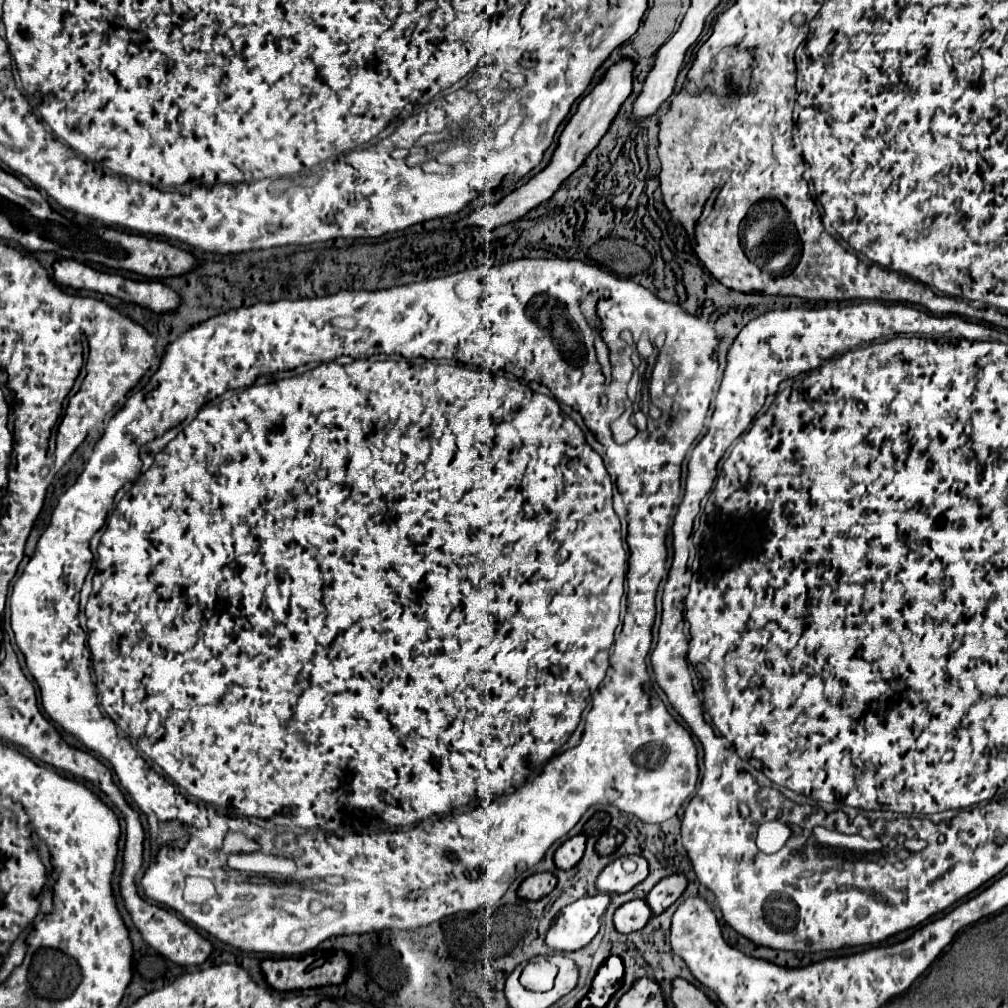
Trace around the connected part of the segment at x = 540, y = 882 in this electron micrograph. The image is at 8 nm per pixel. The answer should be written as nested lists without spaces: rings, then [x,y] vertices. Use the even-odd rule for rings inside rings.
[[[537,872],[521,882],[517,894],[525,900],[539,900],[547,896],[555,888],[555,884],[557,884],[557,878],[551,872]]]

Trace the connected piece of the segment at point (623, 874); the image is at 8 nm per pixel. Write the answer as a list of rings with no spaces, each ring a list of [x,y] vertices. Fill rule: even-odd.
[[[623,856],[623,858],[617,858],[613,860],[597,878],[597,888],[599,892],[617,892],[617,894],[623,894],[623,892],[629,892],[631,888],[635,888],[639,882],[643,882],[649,874],[649,864],[643,856]],[[625,860],[633,860],[637,862],[637,868],[633,872],[627,872],[623,868],[623,862]]]

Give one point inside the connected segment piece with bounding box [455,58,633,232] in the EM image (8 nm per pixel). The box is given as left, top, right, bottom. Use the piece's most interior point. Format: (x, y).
(596, 111)

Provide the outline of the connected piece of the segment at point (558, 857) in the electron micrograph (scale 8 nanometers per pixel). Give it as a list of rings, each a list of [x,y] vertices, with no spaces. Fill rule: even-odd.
[[[585,834],[573,836],[567,842],[563,842],[557,848],[557,852],[555,852],[555,864],[557,864],[557,868],[561,868],[561,870],[573,868],[581,860],[581,856],[585,852],[585,842],[587,842]]]

